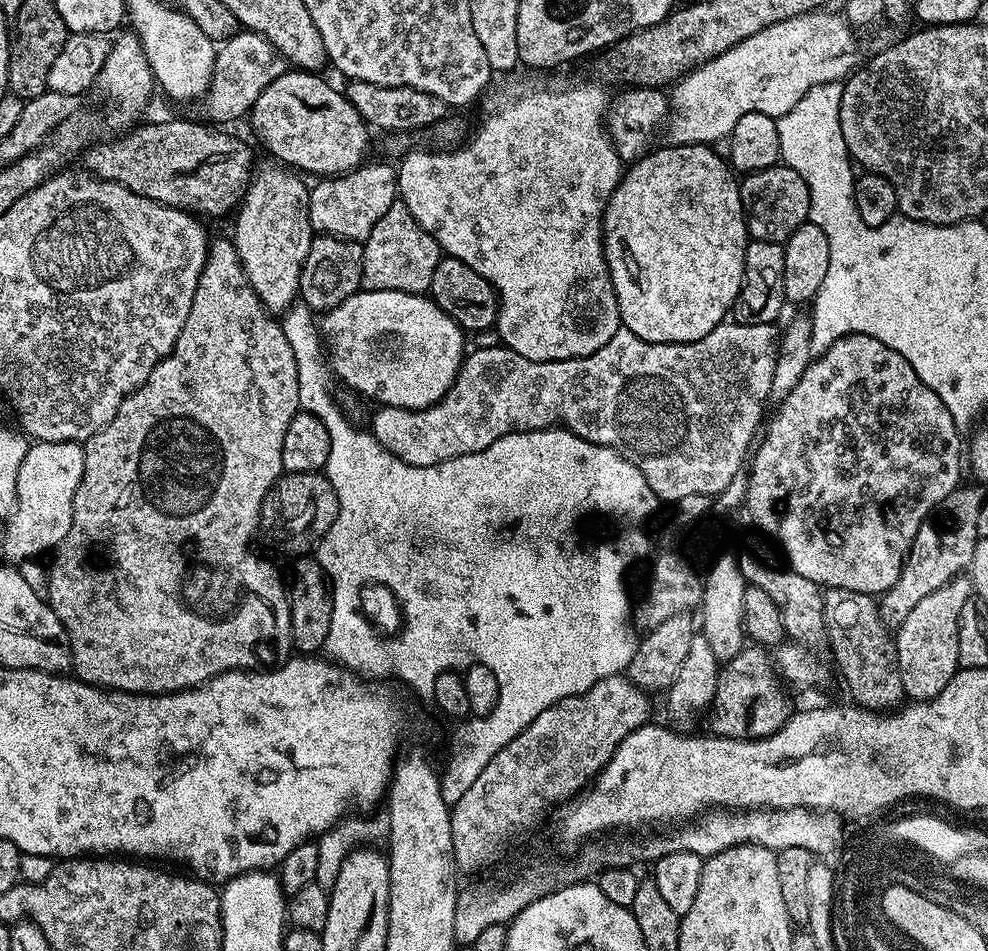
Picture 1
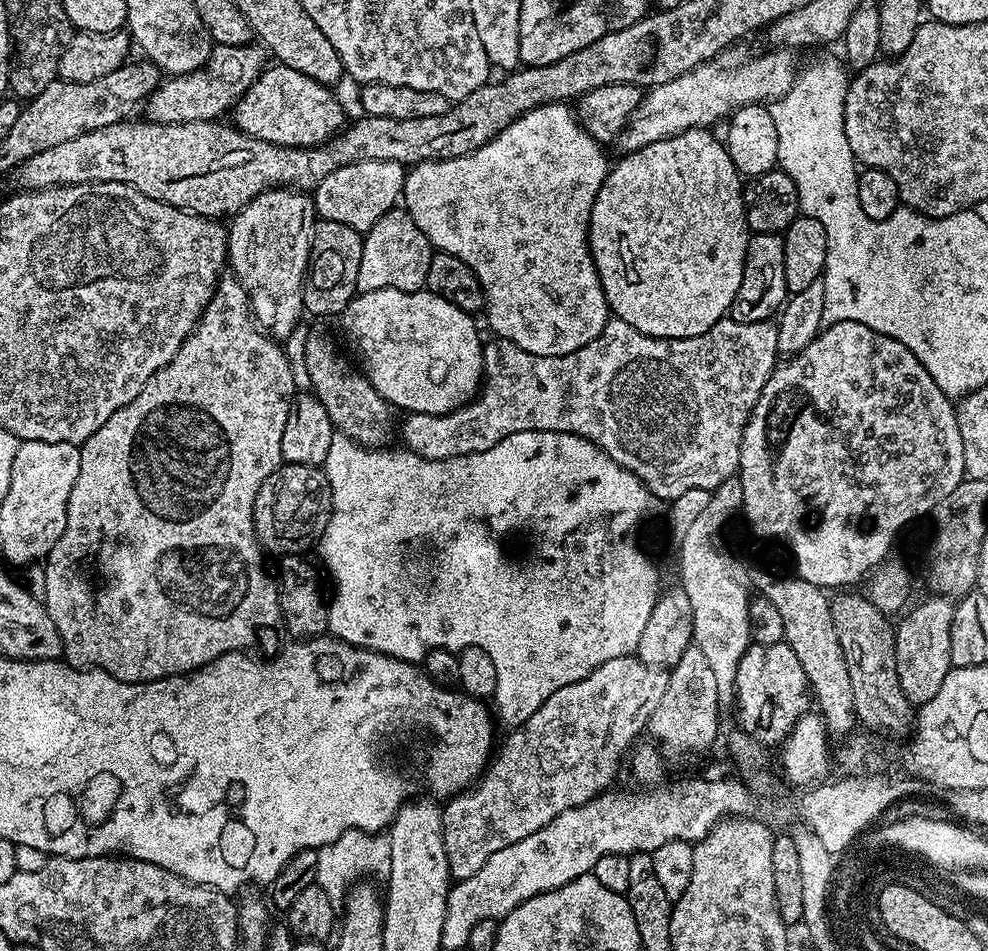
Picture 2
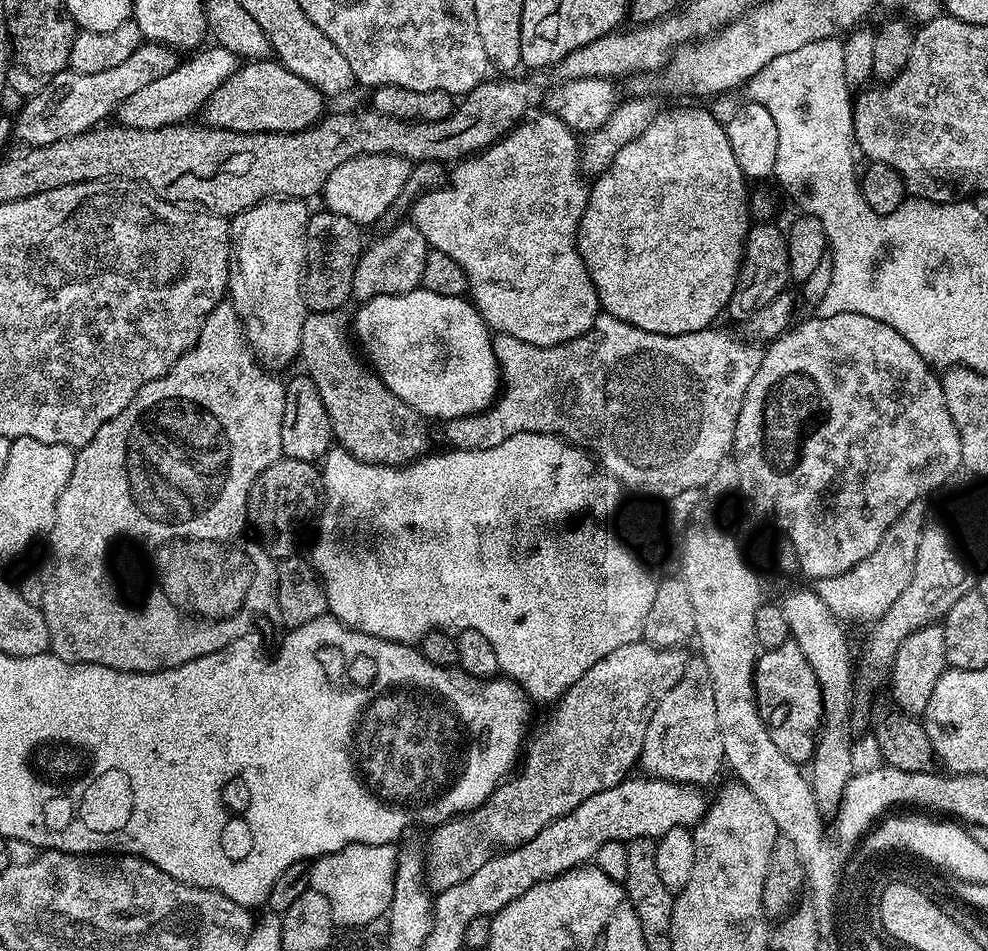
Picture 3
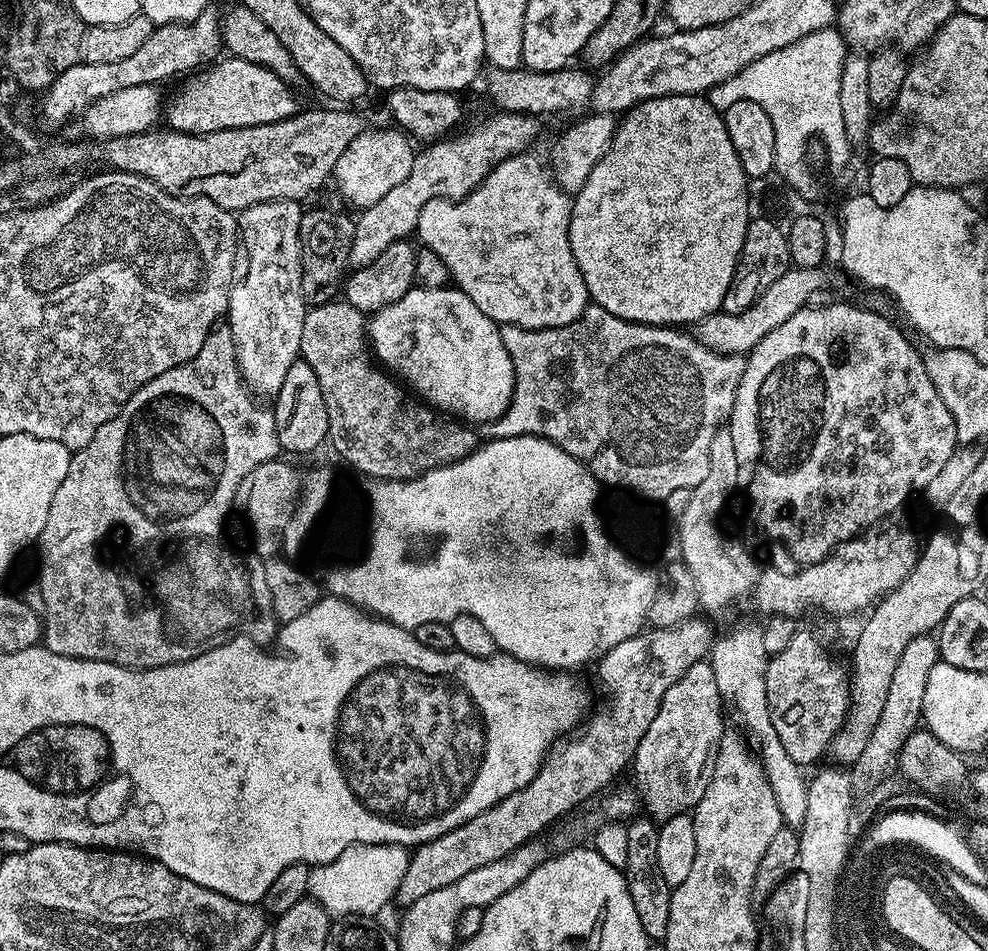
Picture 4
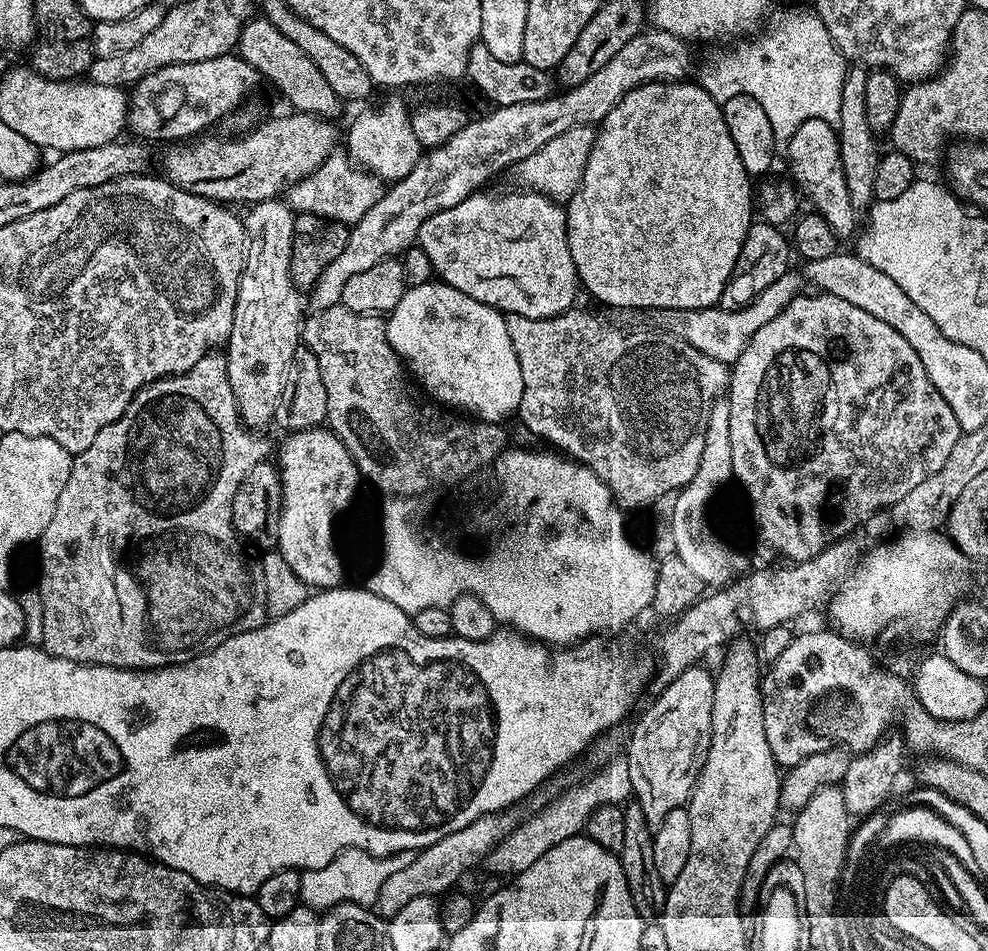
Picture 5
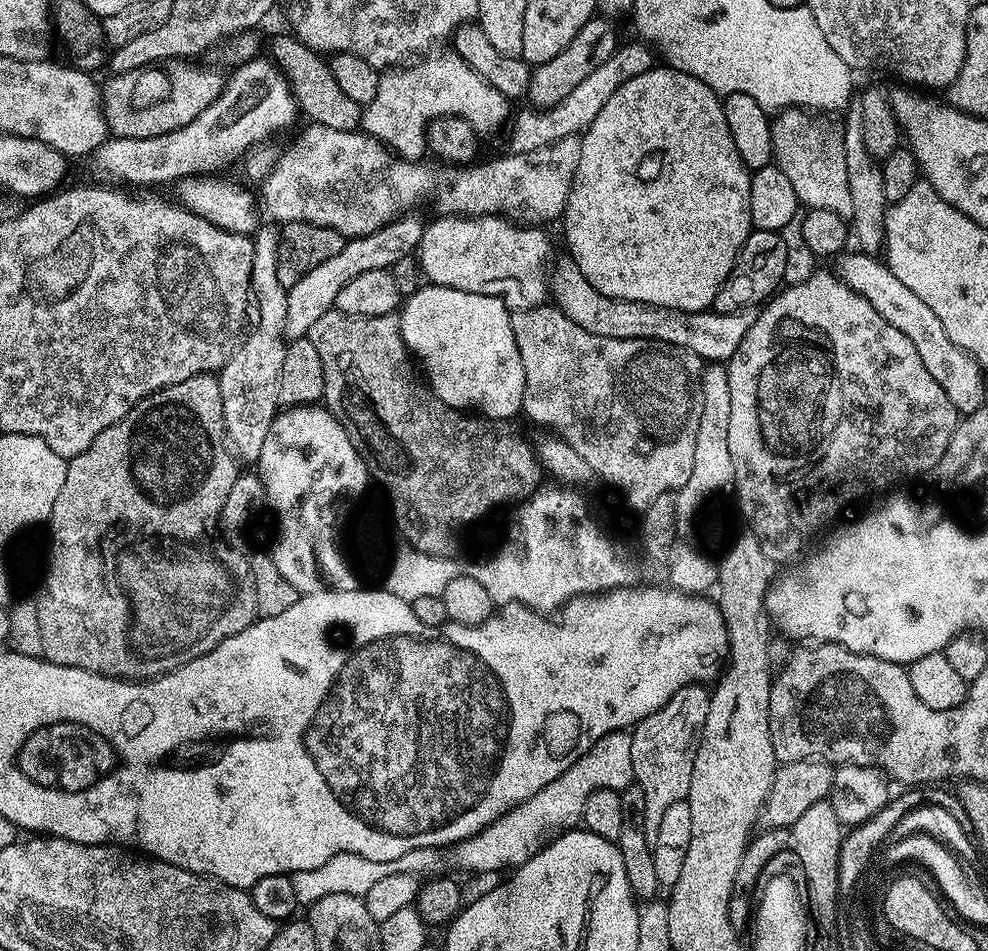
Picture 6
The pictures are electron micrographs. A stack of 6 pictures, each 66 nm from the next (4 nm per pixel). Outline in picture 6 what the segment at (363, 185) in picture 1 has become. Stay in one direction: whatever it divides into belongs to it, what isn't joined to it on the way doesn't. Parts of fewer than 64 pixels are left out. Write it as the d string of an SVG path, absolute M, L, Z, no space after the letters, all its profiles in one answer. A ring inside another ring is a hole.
M455 51L439 52L432 54L437 56L424 58L429 60L421 64L412 64L397 72L385 71L374 102L362 108L363 131L404 160L420 160L425 155L426 129L429 121L438 116L466 118L477 134L492 132L499 124L507 125L510 120L509 97L494 90L494 86L490 86L490 82L479 76Z

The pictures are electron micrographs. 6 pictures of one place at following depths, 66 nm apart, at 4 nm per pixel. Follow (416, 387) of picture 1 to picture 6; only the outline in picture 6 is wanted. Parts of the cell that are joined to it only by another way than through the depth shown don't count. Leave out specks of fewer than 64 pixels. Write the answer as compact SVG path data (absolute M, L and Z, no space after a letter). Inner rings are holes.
M425 283L403 301L398 319L402 338L418 361L428 387L446 406L471 410L490 420L512 420L521 415L524 406L522 354L518 354L518 342L514 342L512 312L498 297L470 294L466 290L456 292L450 286Z

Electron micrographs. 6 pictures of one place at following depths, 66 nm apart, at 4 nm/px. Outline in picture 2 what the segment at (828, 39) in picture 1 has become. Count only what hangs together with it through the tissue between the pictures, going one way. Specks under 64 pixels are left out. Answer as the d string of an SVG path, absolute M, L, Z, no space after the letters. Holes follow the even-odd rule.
M772 50L776 52L764 52L761 56L748 56L745 60L739 60L736 56L728 56L732 54L721 54L716 57L714 60L707 60L704 64L699 64L697 68L691 68L686 74L682 74L678 78L674 78L670 82L666 82L665 84L657 84L655 86L649 87L647 91L643 93L642 99L638 107L636 108L636 113L632 116L631 121L627 128L624 129L623 132L620 133L619 136L616 137L614 141L614 148L617 148L617 153L627 154L633 152L634 150L638 150L639 148L645 148L646 146L650 146L650 142L656 142L661 140L662 138L666 138L667 136L673 136L674 134L678 134L679 132L685 132L686 130L690 130L691 128L706 128L711 129L712 124L716 124L721 120L721 122L727 121L729 117L731 117L732 113L736 112L742 106L746 106L747 104L764 104L765 102L775 102L783 98L786 93L792 88L792 82L796 79L798 75L798 67L796 68L796 64L792 61L793 53L788 50Z

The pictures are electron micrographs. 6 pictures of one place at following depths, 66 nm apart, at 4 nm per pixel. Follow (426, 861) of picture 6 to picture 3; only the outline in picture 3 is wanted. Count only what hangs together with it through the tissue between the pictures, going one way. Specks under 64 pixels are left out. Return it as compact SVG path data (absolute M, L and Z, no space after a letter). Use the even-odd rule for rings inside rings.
M348 844L341 852L317 857L311 863L311 888L325 895L336 927L366 926L387 915L389 904L393 901L396 853L397 849L392 844Z

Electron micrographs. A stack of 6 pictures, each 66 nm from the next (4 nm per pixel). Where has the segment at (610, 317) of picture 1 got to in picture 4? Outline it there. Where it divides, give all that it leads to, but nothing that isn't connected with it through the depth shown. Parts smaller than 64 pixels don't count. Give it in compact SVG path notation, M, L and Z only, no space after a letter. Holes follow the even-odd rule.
M532 150L522 151L517 156L506 158L498 166L494 166L494 170L490 170L488 177L477 185L468 196L463 196L460 200L431 200L426 202L426 206L422 206L422 214L418 214L415 235L420 236L419 243L442 258L451 276L451 283L466 293L470 302L474 302L474 306L478 306L482 316L490 318L498 325L513 324L522 326L526 330L566 326L578 319L590 303L586 282L582 278L582 270L578 270L578 262L574 262L574 254L570 250L570 218L572 217L573 197L557 184L555 175L549 171L546 164L545 168L543 162L532 153Z

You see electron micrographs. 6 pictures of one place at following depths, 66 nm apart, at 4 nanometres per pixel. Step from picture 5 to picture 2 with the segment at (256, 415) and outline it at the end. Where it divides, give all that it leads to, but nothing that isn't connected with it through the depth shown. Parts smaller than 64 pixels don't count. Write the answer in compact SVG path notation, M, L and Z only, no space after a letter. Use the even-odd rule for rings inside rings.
M279 187L256 195L243 210L233 216L227 229L227 259L230 270L233 270L231 273L246 290L252 314L261 325L268 324L264 326L278 340L286 340L297 329L297 322L304 314L304 277L307 275L309 247L312 244L315 221L315 201L309 193Z

